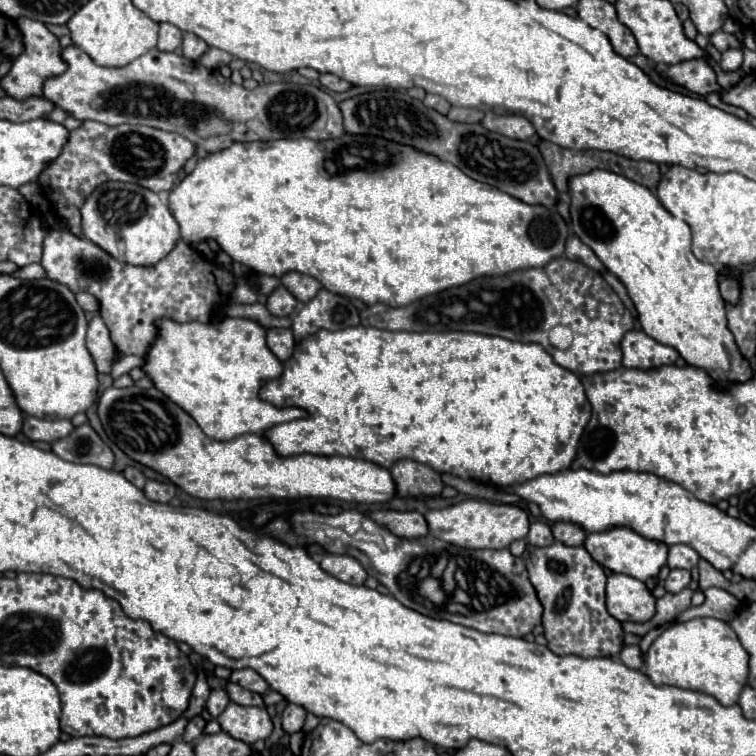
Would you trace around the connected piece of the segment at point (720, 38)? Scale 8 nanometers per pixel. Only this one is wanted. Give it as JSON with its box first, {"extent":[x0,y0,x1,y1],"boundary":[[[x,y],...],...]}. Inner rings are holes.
{"extent":[710,32,744,52],"boundary":[[[716,32],[710,36],[710,42],[720,50],[720,52],[726,52],[728,48],[744,48],[744,44],[738,40],[736,34],[728,34],[728,32]]]}

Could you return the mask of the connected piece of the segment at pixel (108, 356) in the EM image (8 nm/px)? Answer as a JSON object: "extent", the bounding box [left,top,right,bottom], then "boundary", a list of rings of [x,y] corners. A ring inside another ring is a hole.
{"extent":[86,316,114,374],"boundary":[[[94,316],[88,324],[88,336],[86,336],[86,346],[90,350],[90,354],[96,360],[96,368],[98,372],[110,374],[110,364],[112,364],[112,354],[114,354],[114,342],[110,340],[110,332],[106,328],[106,324],[102,322],[100,316]]]}

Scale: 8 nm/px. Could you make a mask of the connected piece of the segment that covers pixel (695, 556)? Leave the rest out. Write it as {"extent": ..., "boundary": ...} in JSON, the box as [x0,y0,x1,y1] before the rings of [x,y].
{"extent":[668,544,700,568],"boundary":[[[688,544],[670,546],[670,554],[668,554],[670,568],[692,568],[698,564],[698,560],[700,560],[700,554]]]}

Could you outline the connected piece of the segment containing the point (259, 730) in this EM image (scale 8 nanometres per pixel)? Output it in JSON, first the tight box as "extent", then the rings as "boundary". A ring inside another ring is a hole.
{"extent":[216,702,272,744],"boundary":[[[230,702],[222,716],[218,716],[216,720],[226,734],[246,744],[254,744],[256,740],[264,740],[272,734],[272,720],[266,708],[240,706]]]}

